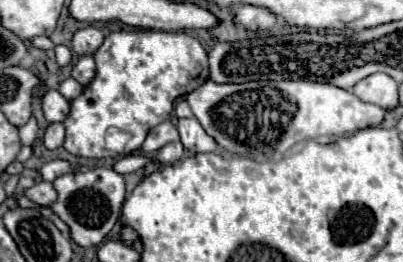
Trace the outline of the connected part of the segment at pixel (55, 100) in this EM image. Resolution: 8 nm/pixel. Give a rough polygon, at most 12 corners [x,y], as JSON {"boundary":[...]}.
{"boundary":[[58,90],[42,96],[48,122],[64,122],[70,102]]}

